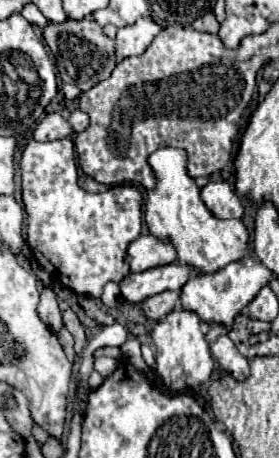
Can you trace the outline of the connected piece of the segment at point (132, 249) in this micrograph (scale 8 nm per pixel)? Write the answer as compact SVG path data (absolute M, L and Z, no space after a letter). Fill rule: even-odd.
M139 236L135 238L125 254L125 262L129 264L131 272L145 272L155 266L173 264L177 260L177 252L171 244L161 242L155 236Z

